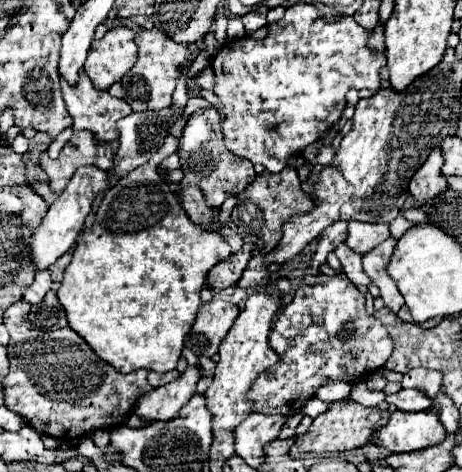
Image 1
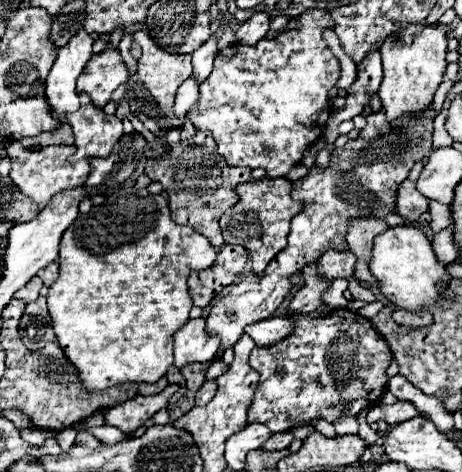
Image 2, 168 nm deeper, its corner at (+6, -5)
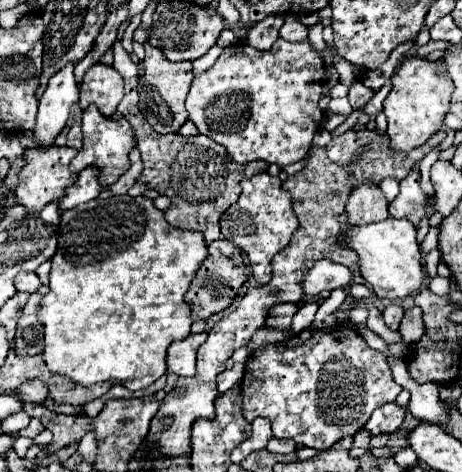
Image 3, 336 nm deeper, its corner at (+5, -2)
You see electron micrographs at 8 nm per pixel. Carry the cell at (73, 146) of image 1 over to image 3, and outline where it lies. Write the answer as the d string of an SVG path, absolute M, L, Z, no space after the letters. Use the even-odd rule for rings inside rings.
M53 146L49 150L27 150L25 158L27 158L27 166L19 172L19 188L15 192L17 202L21 202L21 206L27 208L27 212L41 212L41 208L45 208L45 204L59 200L65 194L65 188L73 186L77 182L77 174L69 172L69 164L73 160L73 156L77 156L75 148L67 148L67 146Z

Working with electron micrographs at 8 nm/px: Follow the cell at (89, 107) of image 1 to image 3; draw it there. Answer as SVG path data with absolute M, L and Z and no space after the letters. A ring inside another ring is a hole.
M89 106L83 112L83 150L73 158L71 162L71 172L79 174L81 170L93 166L99 170L99 184L101 186L111 186L119 180L119 176L123 176L129 166L129 152L135 146L135 138L133 138L133 128L131 124L123 118L123 120L113 120L113 118L105 118L97 106Z

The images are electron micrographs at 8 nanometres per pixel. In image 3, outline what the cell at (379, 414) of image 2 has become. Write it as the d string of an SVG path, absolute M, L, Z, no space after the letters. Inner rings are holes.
M391 402L391 404L385 404L383 408L377 408L377 412L373 412L369 422L365 424L365 430L371 436L393 434L403 424L403 418L405 418L405 408Z

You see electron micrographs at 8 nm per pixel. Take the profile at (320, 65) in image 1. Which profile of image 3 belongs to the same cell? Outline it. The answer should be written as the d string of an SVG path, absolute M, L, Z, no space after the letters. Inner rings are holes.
M279 38L269 52L259 52L247 44L233 44L223 50L207 72L193 78L185 106L189 120L195 122L199 132L225 146L235 162L247 164L251 160L265 160L283 168L305 158L311 148L313 134L323 122L323 112L319 108L323 76L323 60L309 42L285 42Z

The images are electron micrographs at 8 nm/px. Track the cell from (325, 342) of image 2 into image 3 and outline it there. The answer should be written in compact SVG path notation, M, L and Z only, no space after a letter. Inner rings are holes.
M349 328L335 330L303 330L281 344L267 344L255 350L247 364L241 380L243 394L243 416L253 422L257 416L269 418L273 424L273 434L277 438L291 438L297 444L305 444L315 450L329 450L339 440L355 436L369 420L369 416L383 404L395 402L403 388L395 384L389 364L383 354L371 350L365 340Z

